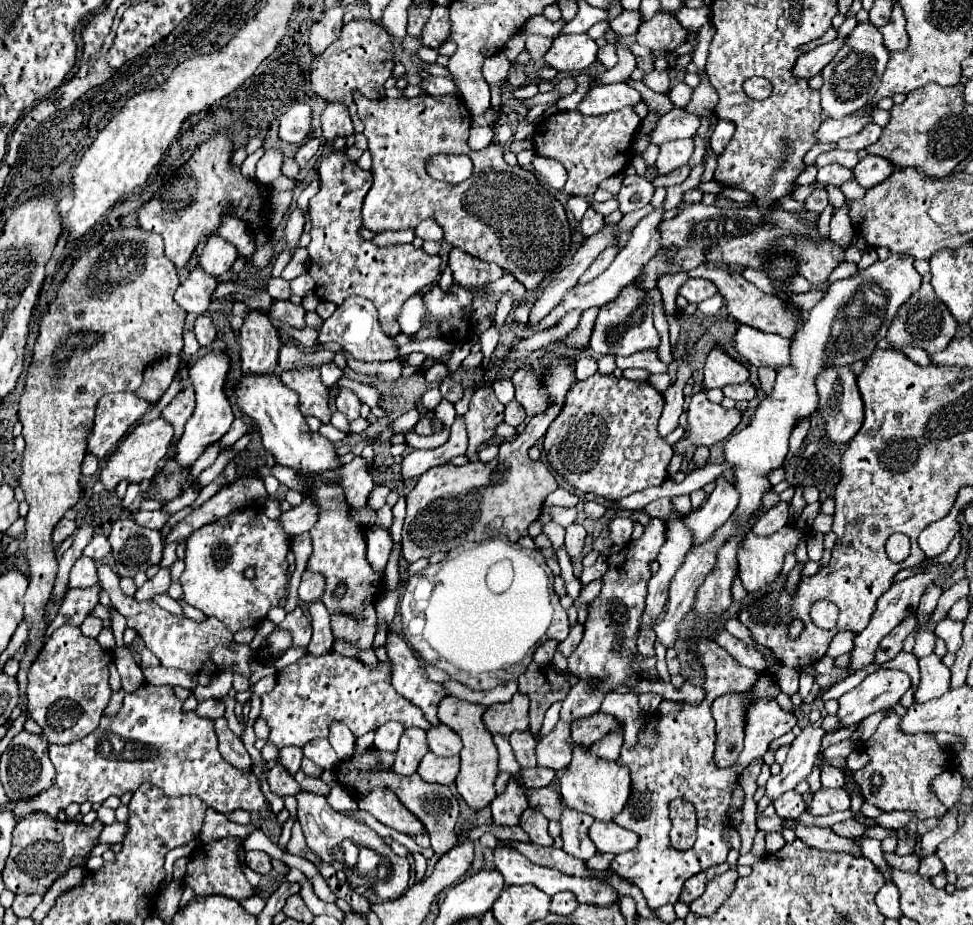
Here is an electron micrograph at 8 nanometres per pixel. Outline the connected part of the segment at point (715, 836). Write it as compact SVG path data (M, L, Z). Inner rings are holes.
M701 640L699 644L693 644L691 648L697 650L697 654L701 656L703 660L703 666L705 666L705 674L707 674L707 680L703 684L705 688L705 700L701 706L689 706L685 702L683 710L679 714L673 714L673 716L659 716L659 744L653 748L653 750L647 750L643 748L641 744L635 744L633 750L623 750L619 760L623 766L629 768L631 772L631 800L627 804L627 808L615 818L615 822L623 828L629 828L633 830L635 834L639 834L639 846L631 852L623 852L619 856L615 856L613 864L611 864L611 870L615 870L619 876L627 878L631 884L635 884L637 888L641 888L641 892L645 894L647 898L647 904L649 908L659 908L663 904L675 904L681 896L681 890L683 890L683 884L699 874L699 872L705 872L707 868L711 866L717 866L717 864L723 864L727 860L727 852L729 852L729 844L725 844L721 840L721 824L725 820L725 814L727 814L727 806L731 802L731 792L733 792L733 782L735 782L735 776L739 776L739 772L753 760L753 758L759 758L767 752L769 748L769 742L773 742L775 738L787 734L795 724L797 724L797 718L793 714L787 714L785 710L781 710L781 706L773 700L773 698L765 698L765 700L757 700L755 704L751 704L749 712L747 712L747 726L745 726L745 750L741 754L741 762L735 766L735 768L717 768L715 760L713 760L713 754L715 754L715 720L711 716L711 702L725 694L725 692L745 692L753 686L753 682L757 680L757 672L745 668L743 664L739 664L725 648L717 646L715 642L709 642L709 640ZM673 798L685 798L689 800L693 806L695 806L695 812L697 812L697 842L691 850L673 850L673 846L669 844L669 802Z

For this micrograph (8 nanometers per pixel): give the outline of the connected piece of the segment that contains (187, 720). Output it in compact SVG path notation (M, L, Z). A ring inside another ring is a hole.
M143 684L139 690L125 696L117 716L103 718L99 728L87 738L65 746L49 744L49 758L57 772L55 786L33 800L13 802L11 808L17 818L37 810L57 818L57 812L67 808L71 802L83 804L89 800L101 804L109 796L135 792L143 782L151 782L167 796L195 794L207 802L209 808L227 816L235 810L257 812L263 816L271 814L271 804L265 800L255 772L243 772L231 766L223 760L217 744L213 720L199 718L195 712L183 712L173 686ZM103 732L141 746L103 746Z

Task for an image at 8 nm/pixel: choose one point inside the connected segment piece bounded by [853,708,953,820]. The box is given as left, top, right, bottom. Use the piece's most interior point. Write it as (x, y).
(901, 766)

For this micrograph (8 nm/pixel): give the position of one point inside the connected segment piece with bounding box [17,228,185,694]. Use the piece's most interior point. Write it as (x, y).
(114, 314)

